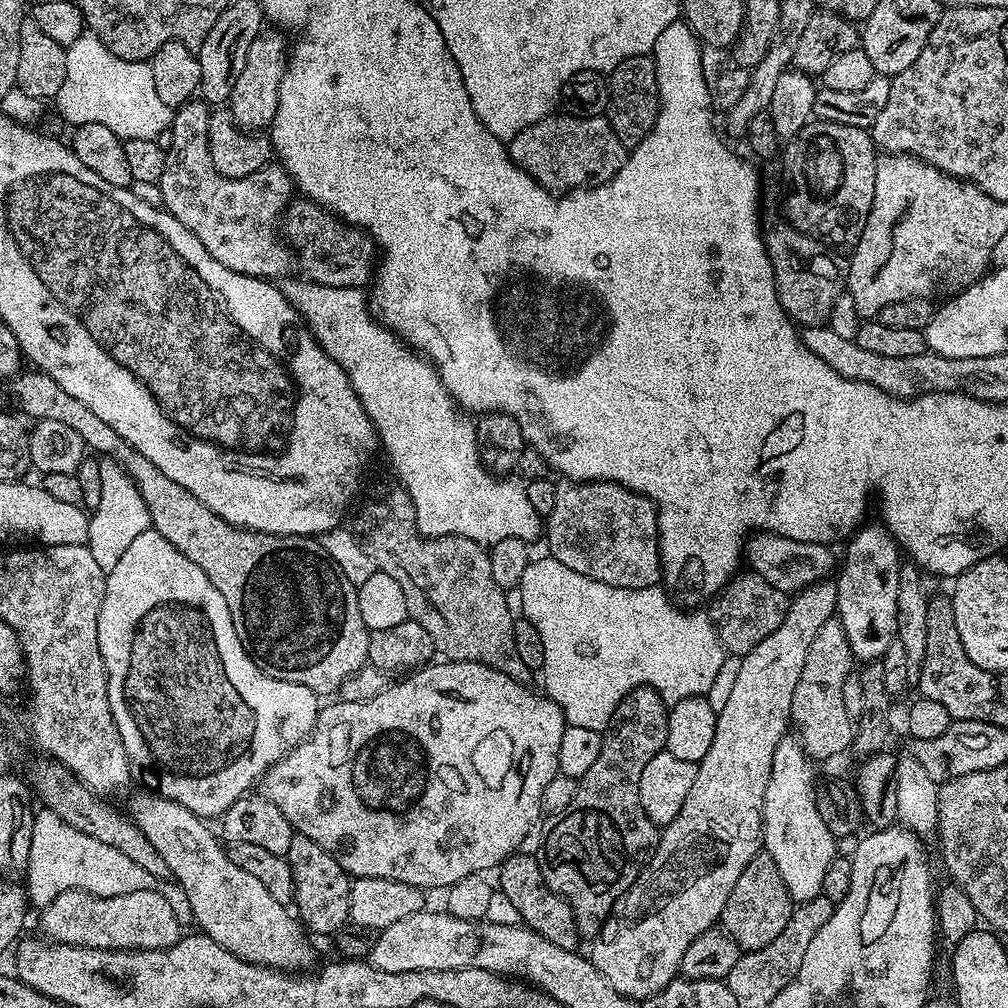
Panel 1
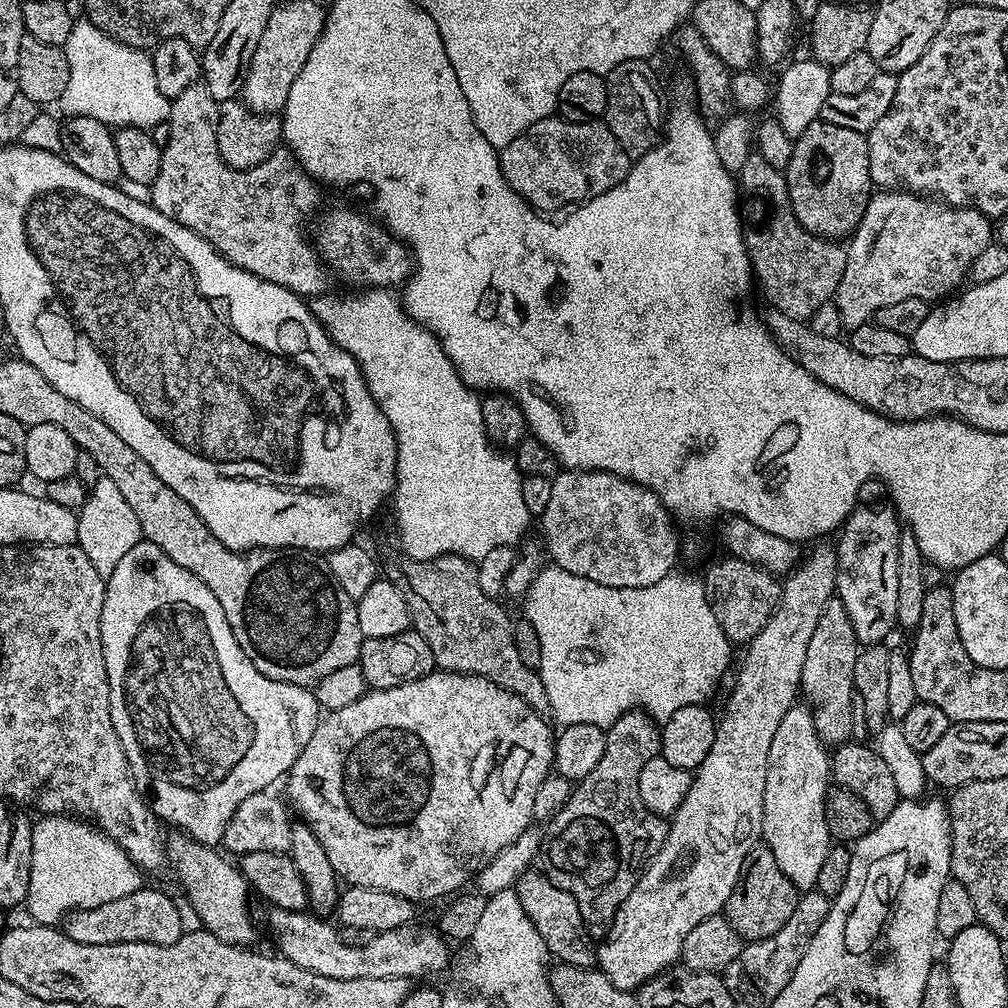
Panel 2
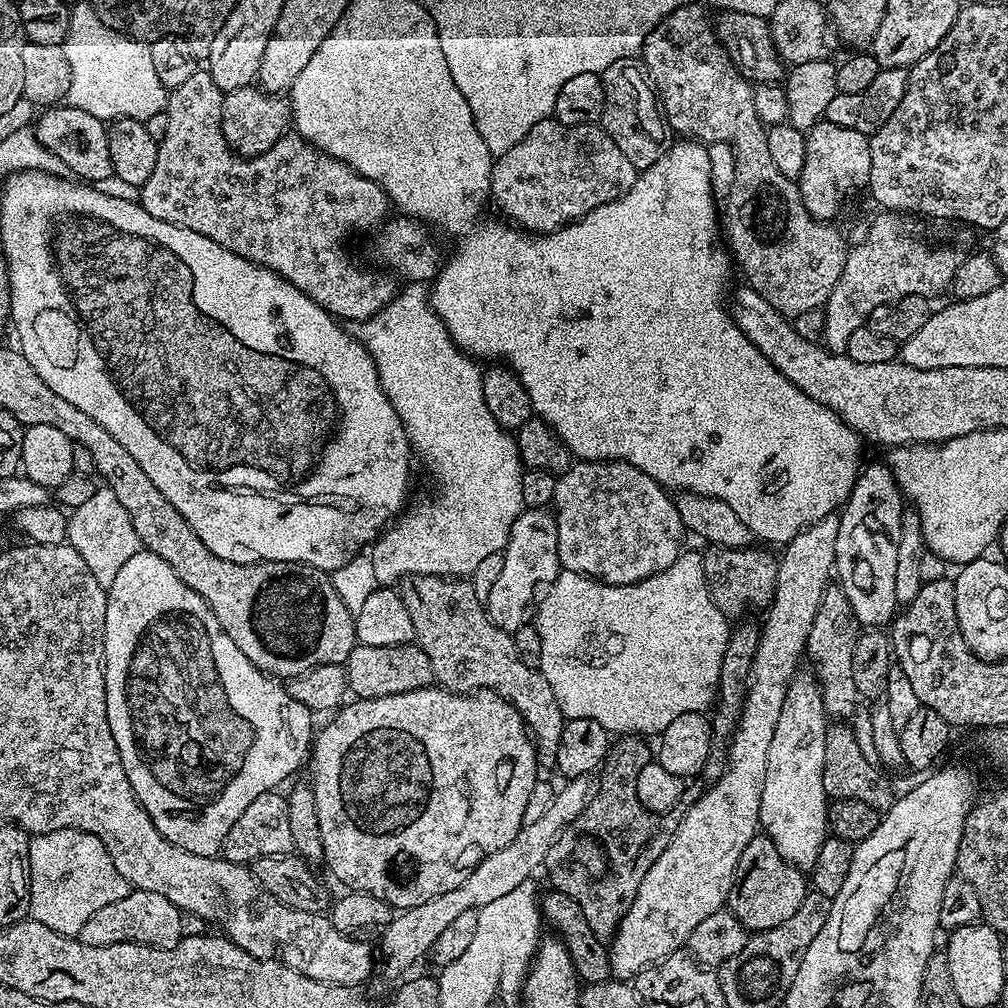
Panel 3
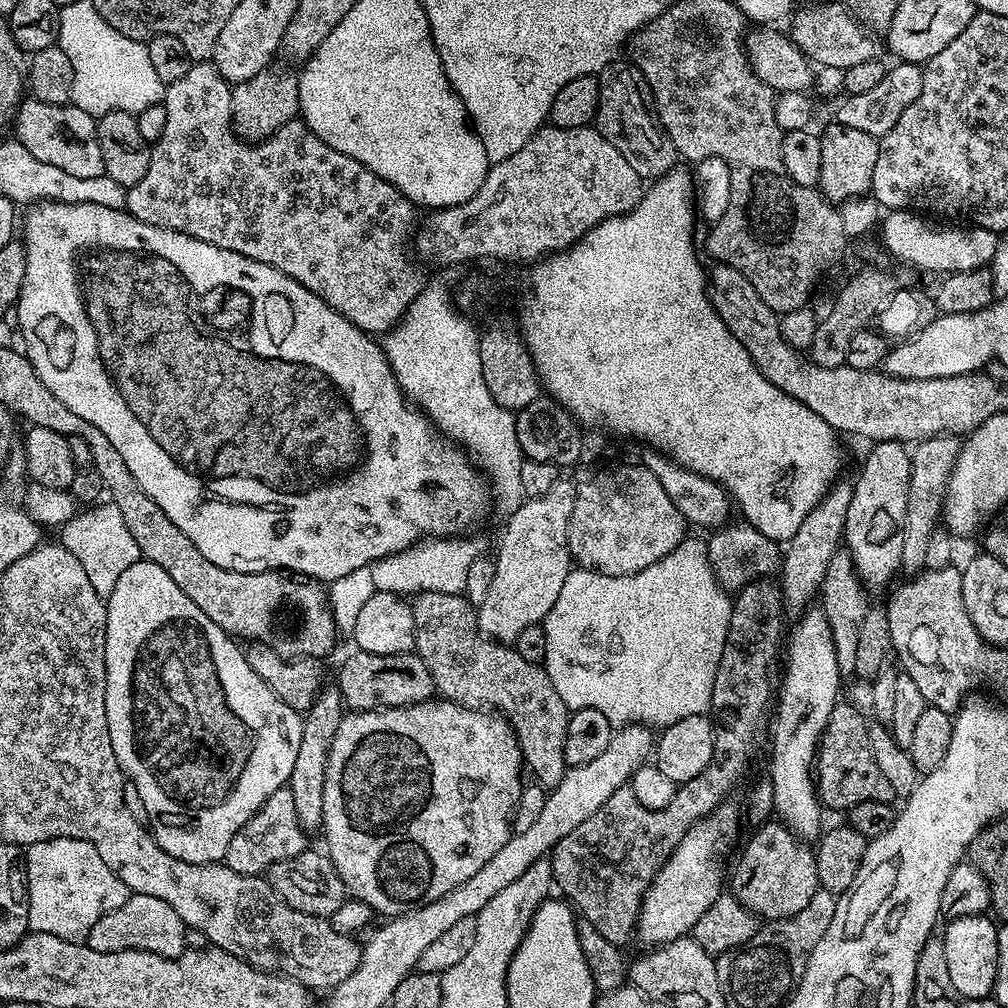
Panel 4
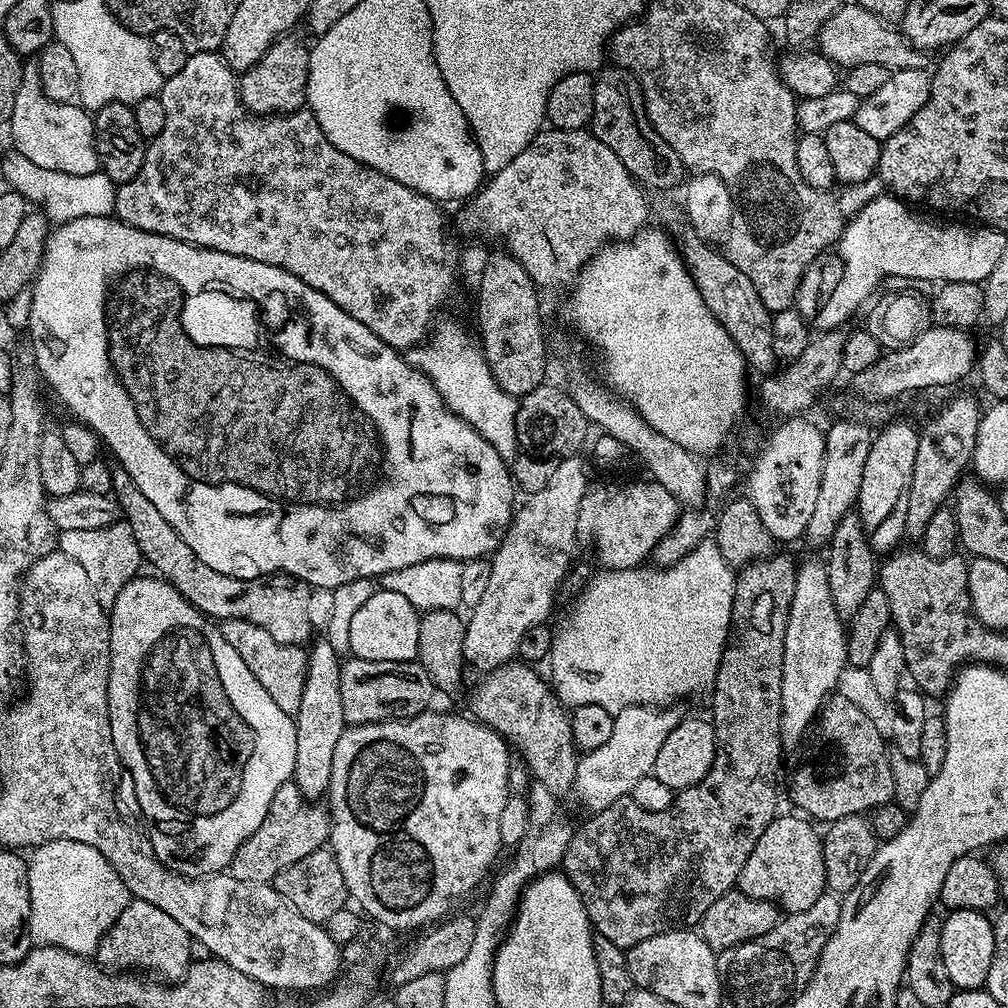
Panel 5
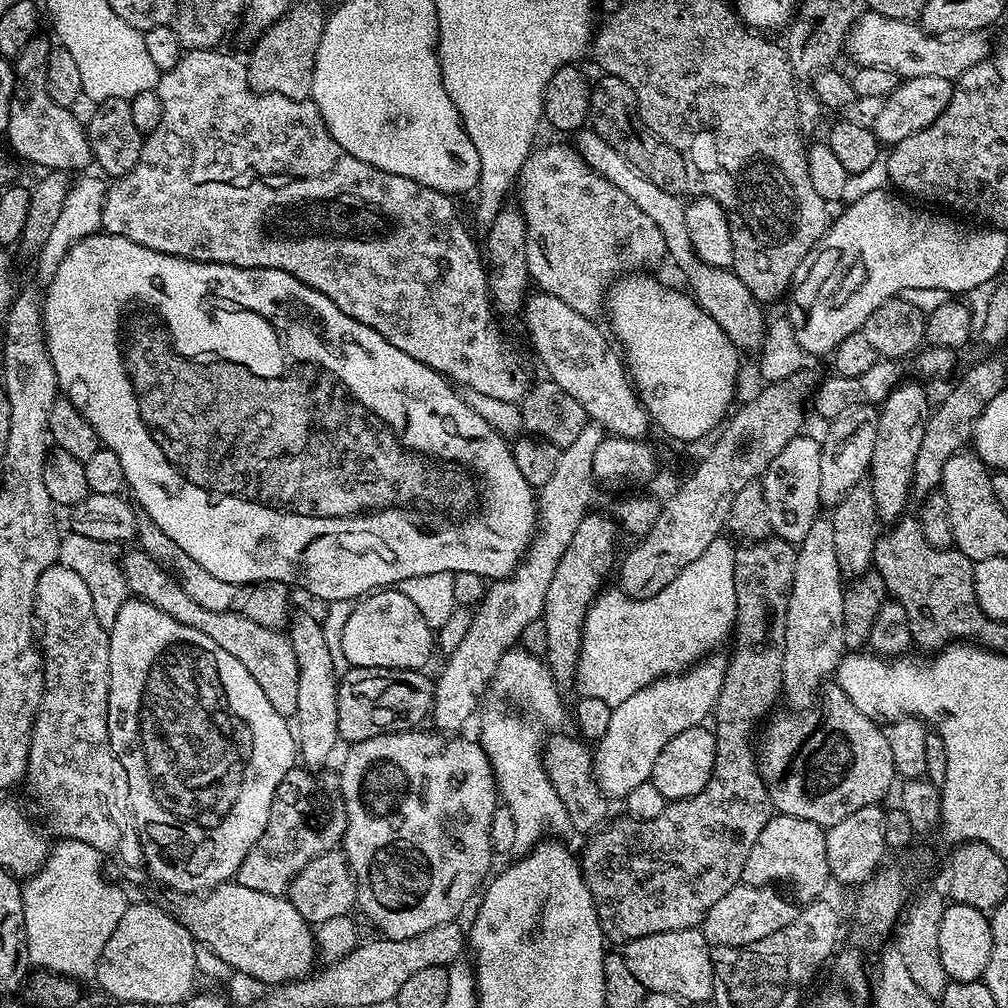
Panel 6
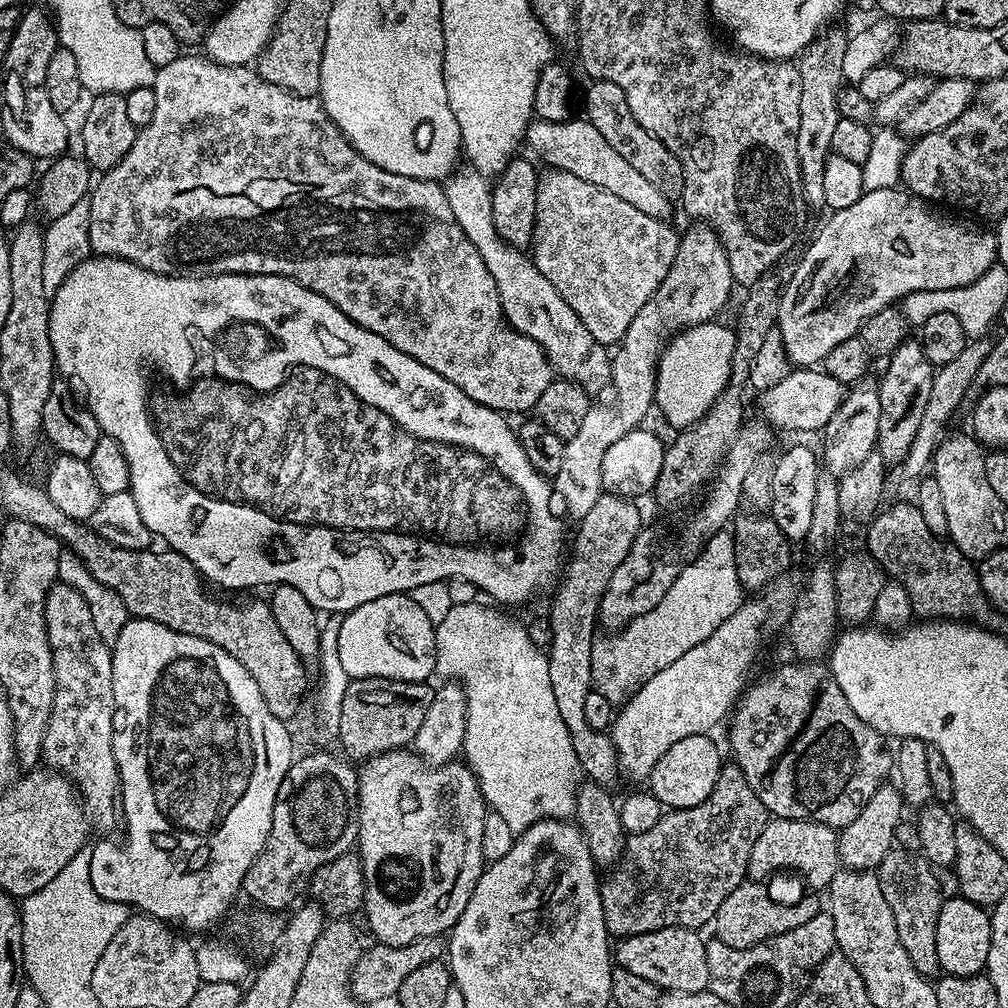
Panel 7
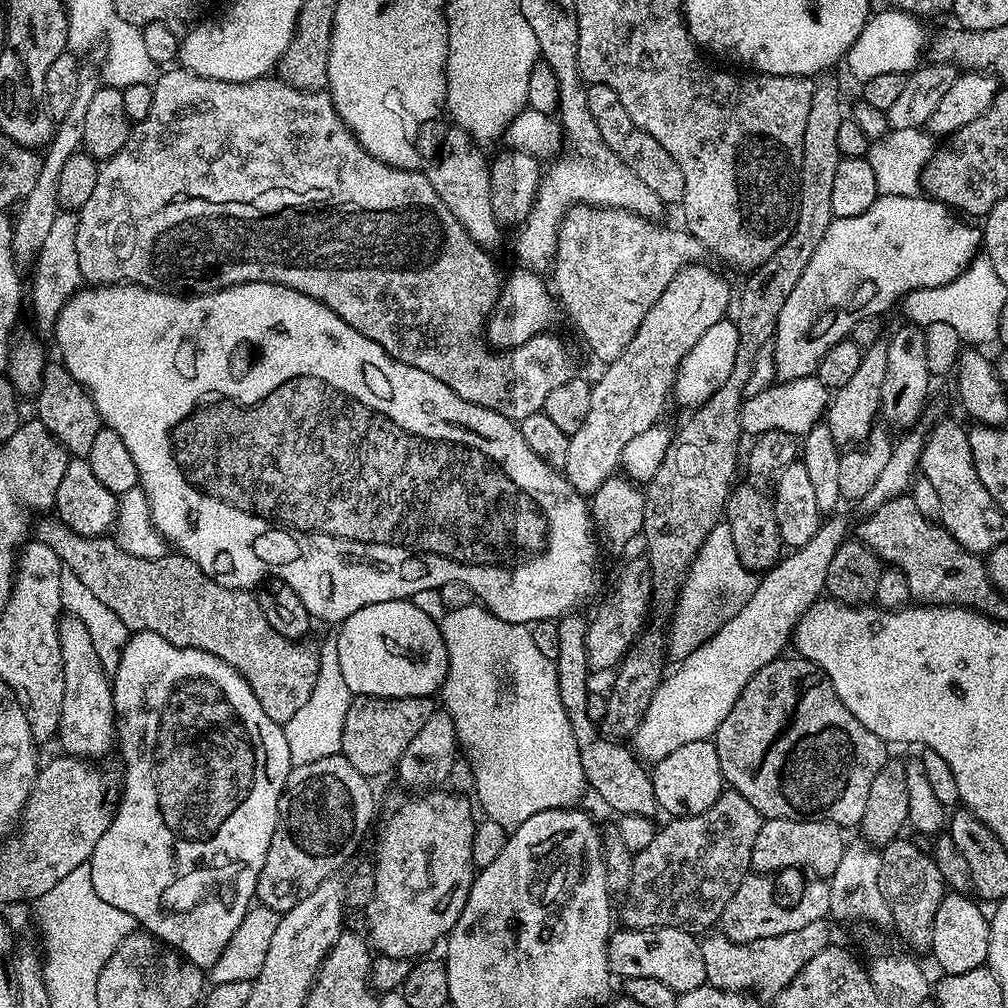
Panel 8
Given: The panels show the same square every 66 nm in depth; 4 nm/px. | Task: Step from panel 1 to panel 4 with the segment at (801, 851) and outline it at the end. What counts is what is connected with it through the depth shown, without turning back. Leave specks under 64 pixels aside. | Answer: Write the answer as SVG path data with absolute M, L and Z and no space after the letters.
M812 606L797 620L800 621L793 626L792 637L786 640L788 661L784 664L784 681L781 684L779 681L778 699L774 704L772 761L768 764L766 776L772 781L772 806L779 823L785 824L789 832L801 841L812 842L822 832L822 801L817 795L814 765L828 719L841 699L839 684L842 677L824 611Z

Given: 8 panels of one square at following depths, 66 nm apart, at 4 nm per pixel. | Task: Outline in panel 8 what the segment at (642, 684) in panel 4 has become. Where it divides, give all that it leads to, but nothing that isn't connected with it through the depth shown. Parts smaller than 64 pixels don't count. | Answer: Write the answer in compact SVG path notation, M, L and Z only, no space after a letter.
M721 522L710 530L706 542L702 542L696 561L688 570L688 577L680 586L680 595L670 613L672 633L666 636L666 644L676 658L688 656L702 642L715 634L725 619L732 616L755 592L758 576L749 572L747 566L738 558L738 550L734 550L734 538L730 534L730 526Z

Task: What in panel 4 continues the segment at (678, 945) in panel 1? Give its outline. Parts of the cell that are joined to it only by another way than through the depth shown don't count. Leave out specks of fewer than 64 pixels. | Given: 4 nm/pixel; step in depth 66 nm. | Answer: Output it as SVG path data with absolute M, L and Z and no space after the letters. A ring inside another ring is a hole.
M837 479L828 492L802 518L798 530L787 541L782 552L782 567L778 573L778 583L782 593L785 609L789 613L800 614L817 599L820 583L826 574L830 558L841 547L846 526L846 510L850 510L853 481ZM732 802L718 805L708 816L704 816L682 838L682 842L670 854L670 858L662 865L652 884L646 890L644 901L640 903L640 917L636 920L635 939L641 940L644 946L659 946L677 940L679 936L687 936L693 926L714 906L714 902L722 895L726 884L726 868L724 872L724 855L732 848L735 836L740 832L740 812Z

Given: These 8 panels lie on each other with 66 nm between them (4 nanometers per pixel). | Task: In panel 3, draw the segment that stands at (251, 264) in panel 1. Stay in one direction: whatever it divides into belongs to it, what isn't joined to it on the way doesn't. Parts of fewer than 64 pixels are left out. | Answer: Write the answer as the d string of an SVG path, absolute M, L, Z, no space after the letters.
M197 70L194 74L190 74L189 80L182 82L182 86L169 91L166 111L170 118L170 123L166 126L166 138L158 141L160 145L158 162L154 162L154 171L151 172L150 178L146 178L144 185L140 187L139 204L144 207L146 214L150 214L162 222L176 224L179 228L194 230L198 234L210 238L218 246L226 246L226 250L230 250L234 254L254 262L258 267L269 268L274 274L278 274L286 282L290 282L298 290L302 290L302 294L306 294L306 298L310 298L315 304L325 308L331 316L336 317L341 322L349 322L348 320L359 322L368 320L374 314L378 314L395 298L398 291L397 281L387 271L380 270L381 272L375 272L372 268L363 268L362 265L355 264L352 261L351 254L344 249L344 243L347 242L348 235L351 232L360 232L363 228L379 229L389 219L388 208L390 209L390 201L388 196L380 189L380 184L362 174L358 174L338 158L327 156L320 149L315 148L309 140L303 140L295 130L289 131L278 142L274 142L274 146L270 146L270 150L266 150L266 154L249 157L237 156L222 134L223 101L224 93L221 92L218 86L214 86L214 78L210 78L210 74L206 70Z

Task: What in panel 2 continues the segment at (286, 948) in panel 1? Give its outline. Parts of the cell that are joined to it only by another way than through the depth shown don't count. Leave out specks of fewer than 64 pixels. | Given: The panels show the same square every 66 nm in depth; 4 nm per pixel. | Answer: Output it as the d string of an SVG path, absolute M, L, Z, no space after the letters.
M179 830L169 833L166 836L167 863L176 867L176 874L180 878L181 886L184 887L183 895L191 911L196 911L197 918L204 923L201 924L203 931L214 934L214 938L222 938L222 942L227 944L255 945L256 924L248 913L250 889L244 873L227 855L221 854L215 847L199 844L197 840Z

